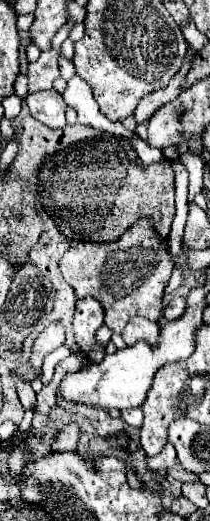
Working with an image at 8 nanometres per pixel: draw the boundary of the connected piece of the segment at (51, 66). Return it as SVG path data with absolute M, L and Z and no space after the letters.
M68 22L66 26L62 26L58 30L58 34L54 36L52 50L42 52L40 58L28 66L28 80L30 80L28 88L30 88L30 92L52 88L52 82L60 76L60 70L58 70L58 52L60 52L60 44L68 38L68 34L70 34L72 28L74 28L74 22Z

